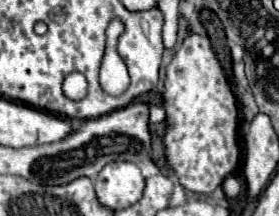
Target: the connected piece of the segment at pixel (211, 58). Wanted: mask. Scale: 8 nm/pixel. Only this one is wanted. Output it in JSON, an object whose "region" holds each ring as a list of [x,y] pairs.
{"region":[[[189,33],[167,65],[165,77],[167,111],[167,161],[179,183],[193,193],[211,193],[238,167],[241,154],[237,147],[237,103],[225,81],[225,73],[207,37]]]}

